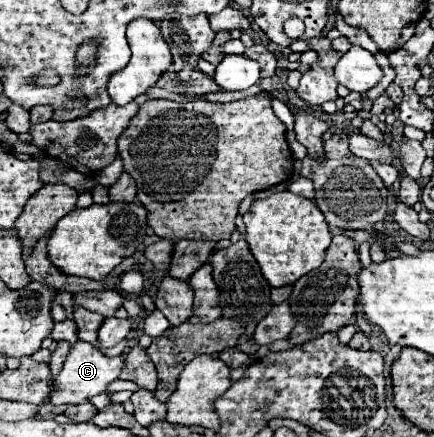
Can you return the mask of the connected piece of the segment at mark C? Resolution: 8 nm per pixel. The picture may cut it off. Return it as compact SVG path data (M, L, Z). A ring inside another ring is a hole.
M77 342L71 346L71 352L63 364L63 370L53 380L53 392L51 402L53 404L81 404L87 402L91 396L97 396L107 390L111 382L119 378L119 374L125 370L125 356L105 356L97 346L91 346L87 342Z

